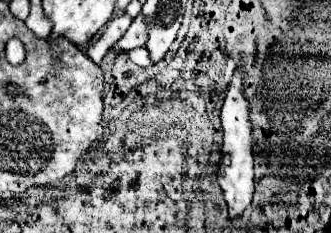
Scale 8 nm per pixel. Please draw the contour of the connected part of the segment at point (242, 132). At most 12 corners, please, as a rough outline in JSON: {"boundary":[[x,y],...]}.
{"boundary":[[242,67],[222,105],[218,183],[230,217],[254,193],[250,101]]}

